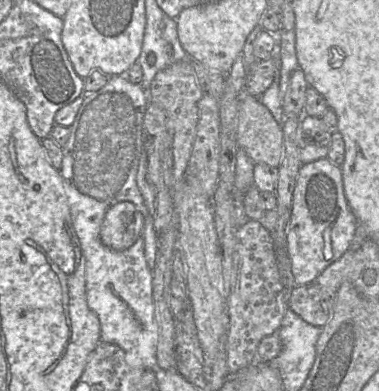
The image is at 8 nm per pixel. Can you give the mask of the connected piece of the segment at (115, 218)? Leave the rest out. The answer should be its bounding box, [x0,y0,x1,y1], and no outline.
[100,202,144,251]

